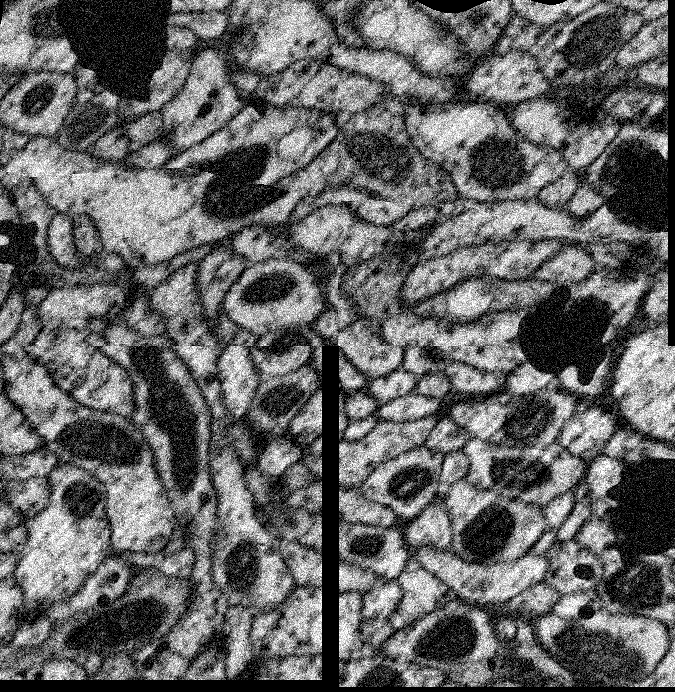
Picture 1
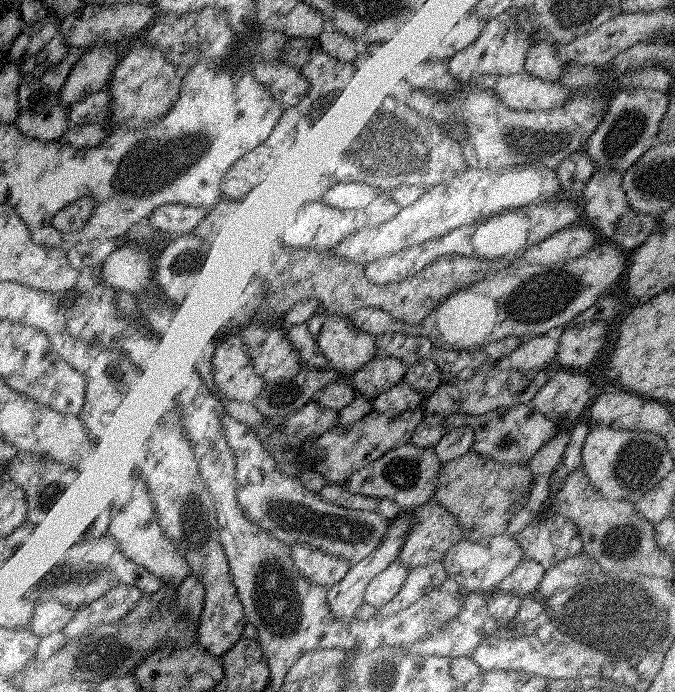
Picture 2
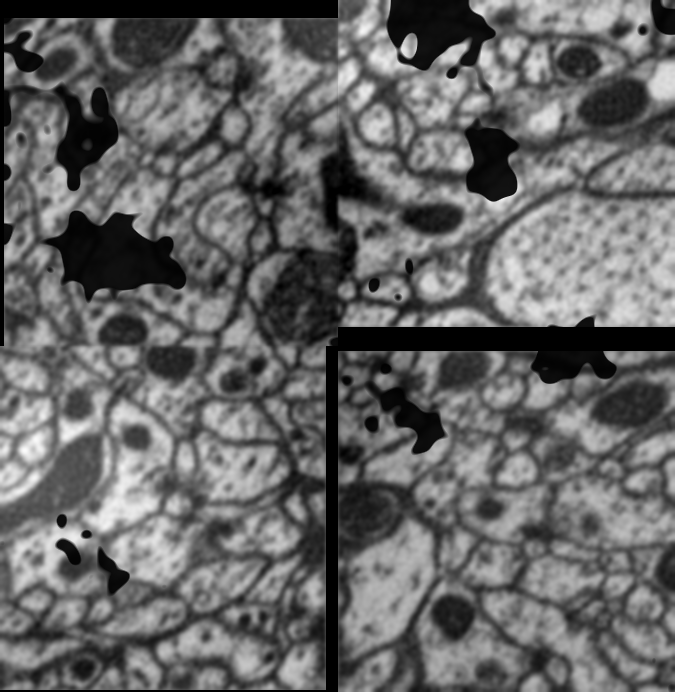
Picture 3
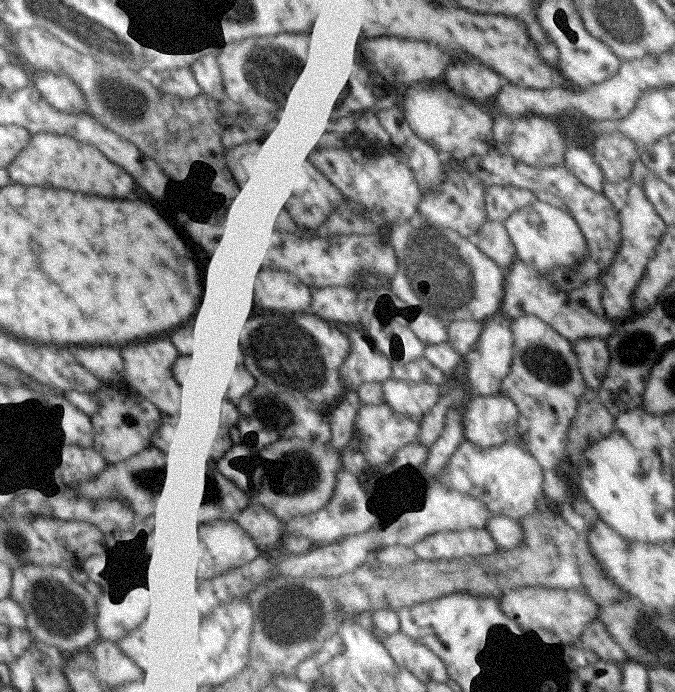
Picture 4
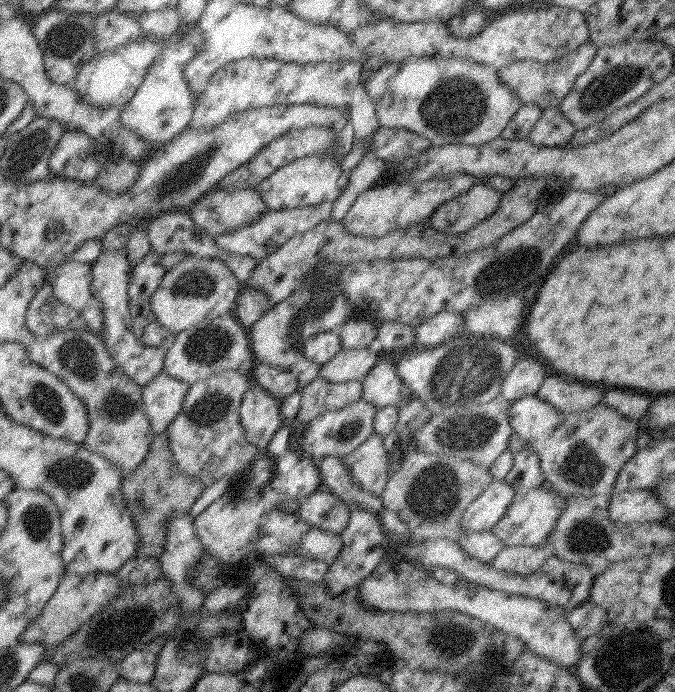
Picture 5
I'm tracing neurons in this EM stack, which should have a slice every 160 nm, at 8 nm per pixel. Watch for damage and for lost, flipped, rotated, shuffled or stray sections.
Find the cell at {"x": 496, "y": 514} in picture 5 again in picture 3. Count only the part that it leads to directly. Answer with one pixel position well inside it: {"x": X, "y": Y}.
{"x": 518, "y": 470}

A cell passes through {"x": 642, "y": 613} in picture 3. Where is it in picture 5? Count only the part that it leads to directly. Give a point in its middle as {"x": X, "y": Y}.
{"x": 635, "y": 656}

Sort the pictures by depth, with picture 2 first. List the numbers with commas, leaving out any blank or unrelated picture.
2, 1, 5, 4, 3

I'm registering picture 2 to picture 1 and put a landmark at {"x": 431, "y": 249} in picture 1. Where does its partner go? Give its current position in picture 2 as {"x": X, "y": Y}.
{"x": 398, "y": 226}

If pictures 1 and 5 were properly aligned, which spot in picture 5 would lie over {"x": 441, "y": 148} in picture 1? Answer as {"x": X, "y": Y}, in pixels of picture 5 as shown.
{"x": 402, "y": 100}

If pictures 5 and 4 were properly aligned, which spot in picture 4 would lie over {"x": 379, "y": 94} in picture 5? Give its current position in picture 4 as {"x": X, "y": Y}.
{"x": 385, "y": 74}

